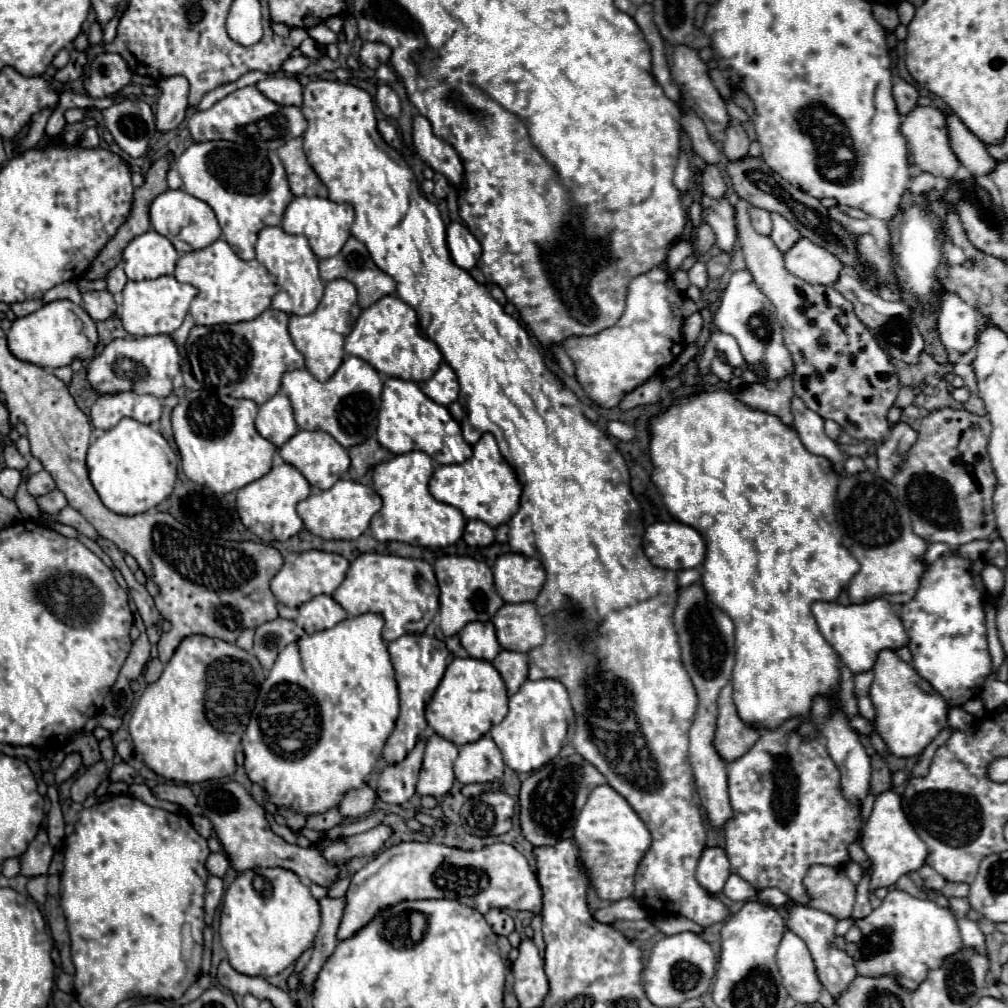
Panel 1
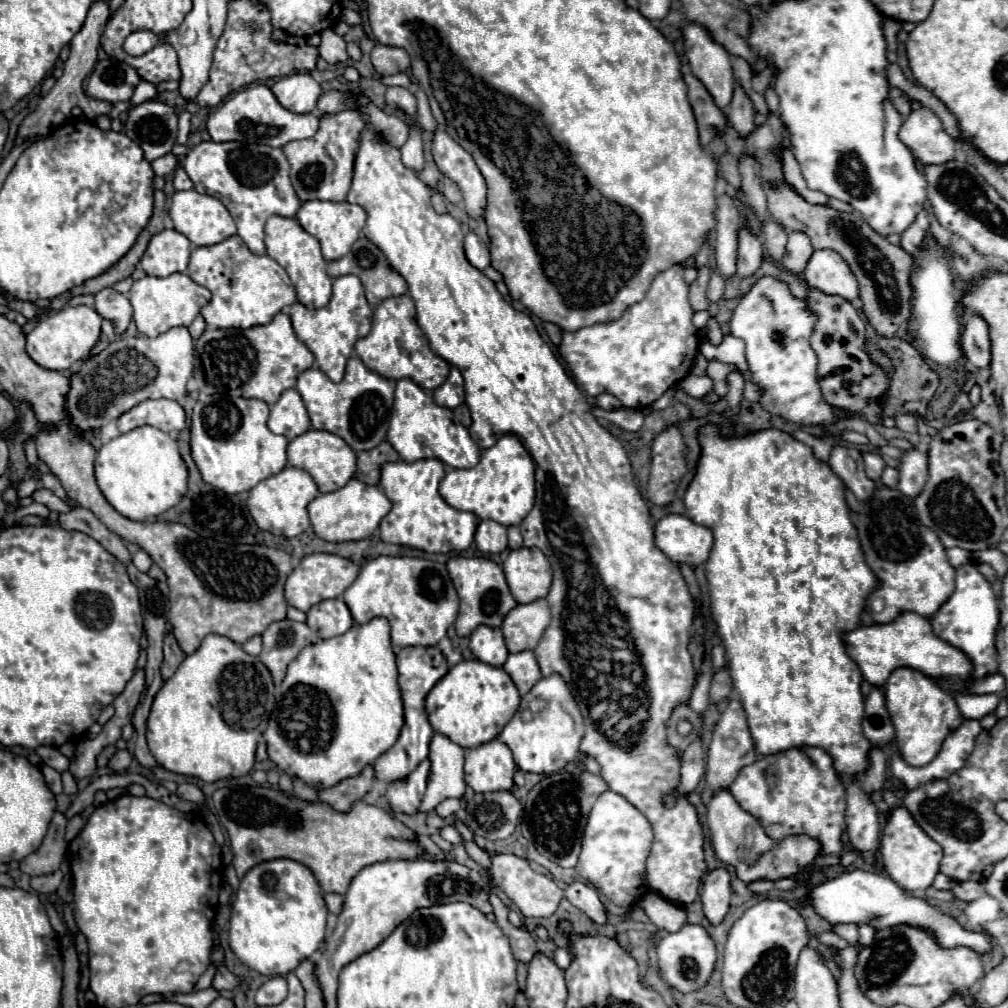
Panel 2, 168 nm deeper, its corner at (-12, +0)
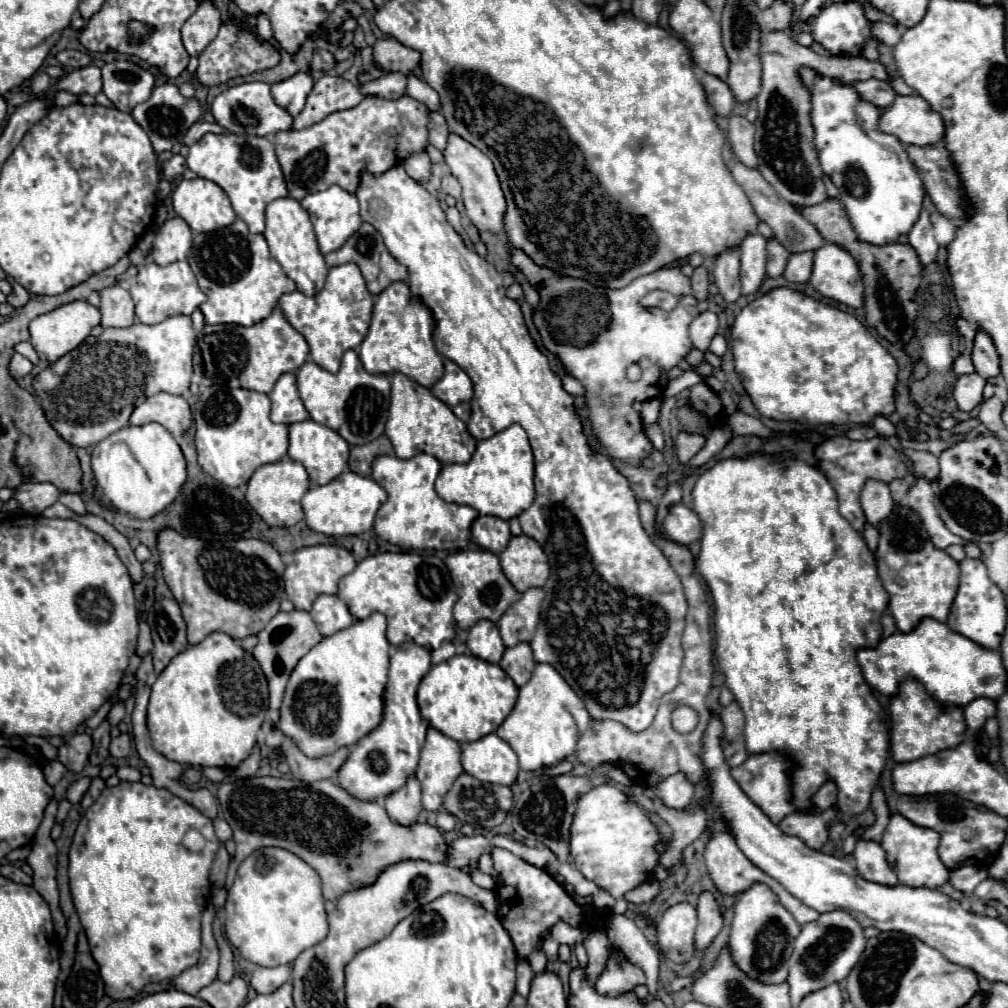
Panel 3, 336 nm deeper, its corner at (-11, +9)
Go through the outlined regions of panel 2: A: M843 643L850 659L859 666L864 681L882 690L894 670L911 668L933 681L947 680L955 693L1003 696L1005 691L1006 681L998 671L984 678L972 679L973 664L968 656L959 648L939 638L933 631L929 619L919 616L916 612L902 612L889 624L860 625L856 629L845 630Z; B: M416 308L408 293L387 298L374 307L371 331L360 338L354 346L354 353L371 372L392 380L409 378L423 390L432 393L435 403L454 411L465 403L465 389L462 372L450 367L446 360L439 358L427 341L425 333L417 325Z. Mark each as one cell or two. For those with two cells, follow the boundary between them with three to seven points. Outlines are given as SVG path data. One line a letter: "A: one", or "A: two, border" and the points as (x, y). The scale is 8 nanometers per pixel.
A: one
B: two, border (450, 367), (443, 382), (431, 392)

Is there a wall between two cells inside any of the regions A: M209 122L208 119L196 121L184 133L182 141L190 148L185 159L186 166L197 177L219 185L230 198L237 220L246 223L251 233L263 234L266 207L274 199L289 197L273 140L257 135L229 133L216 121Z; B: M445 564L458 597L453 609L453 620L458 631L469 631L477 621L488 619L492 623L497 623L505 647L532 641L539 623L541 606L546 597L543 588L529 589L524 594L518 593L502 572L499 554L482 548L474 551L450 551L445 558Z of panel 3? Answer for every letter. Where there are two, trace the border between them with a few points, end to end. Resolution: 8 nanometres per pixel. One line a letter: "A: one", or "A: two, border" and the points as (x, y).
A: two, border (228, 133), (206, 132), (188, 147)
B: two, border (522, 594), (505, 610), (497, 623)

